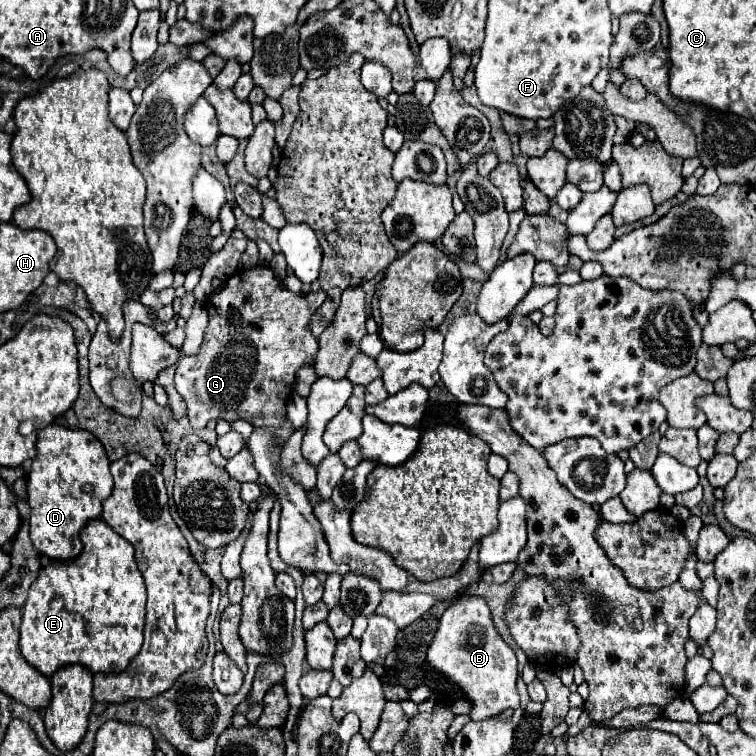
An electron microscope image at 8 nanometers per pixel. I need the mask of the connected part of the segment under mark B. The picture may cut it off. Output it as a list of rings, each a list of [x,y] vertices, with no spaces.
[[[456,598],[440,618],[440,628],[428,648],[430,666],[456,684],[470,702],[470,718],[484,720],[502,710],[512,708],[516,720],[522,718],[522,708],[516,692],[516,656],[510,646],[496,634],[490,608],[480,598]]]

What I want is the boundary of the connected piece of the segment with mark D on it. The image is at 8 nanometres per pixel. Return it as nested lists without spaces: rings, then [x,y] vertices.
[[[48,426],[40,430],[38,444],[36,444],[36,458],[32,462],[32,472],[28,478],[28,504],[32,508],[29,516],[29,535],[34,542],[34,548],[52,558],[52,560],[74,560],[82,552],[80,530],[94,518],[102,514],[102,500],[112,494],[114,482],[110,474],[110,460],[104,452],[104,446],[96,436],[82,429],[62,428],[62,426]]]

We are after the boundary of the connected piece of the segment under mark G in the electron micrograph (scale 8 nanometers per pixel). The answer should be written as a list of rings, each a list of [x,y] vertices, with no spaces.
[[[254,266],[250,270],[234,272],[224,288],[212,294],[204,304],[210,314],[210,322],[204,334],[202,350],[194,356],[184,356],[176,368],[176,390],[188,406],[188,420],[192,428],[204,428],[208,420],[252,420],[252,426],[262,424],[262,428],[280,424],[280,418],[286,414],[286,398],[294,390],[296,372],[314,362],[318,340],[312,336],[308,324],[316,308],[326,300],[326,292],[294,294],[290,292],[268,266]]]

